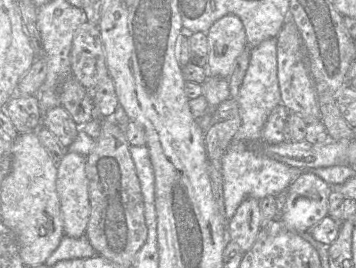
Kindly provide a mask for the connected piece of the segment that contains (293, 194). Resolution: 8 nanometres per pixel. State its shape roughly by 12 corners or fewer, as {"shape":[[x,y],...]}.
{"shape":[[304,171],[287,189],[279,217],[296,233],[328,215],[330,191]]}

